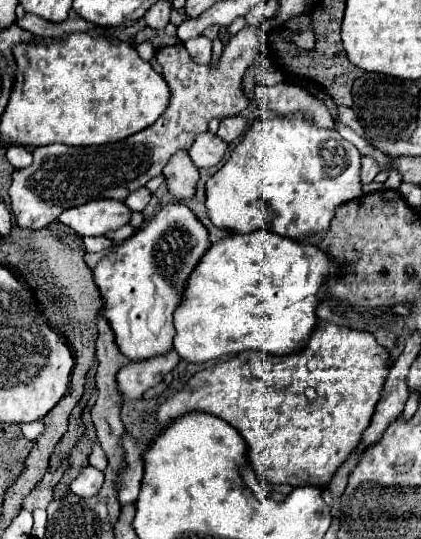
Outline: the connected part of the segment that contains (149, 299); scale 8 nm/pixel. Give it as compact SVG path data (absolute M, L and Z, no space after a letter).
M172 203L162 207L160 213L152 217L142 231L136 231L130 239L116 245L106 257L100 259L94 269L94 279L104 299L106 319L110 321L112 331L116 333L116 343L120 351L128 355L130 361L144 361L172 351L172 337L176 333L172 325L172 313L180 303L188 275L192 273L208 245L208 231L196 219L196 215L184 203Z

